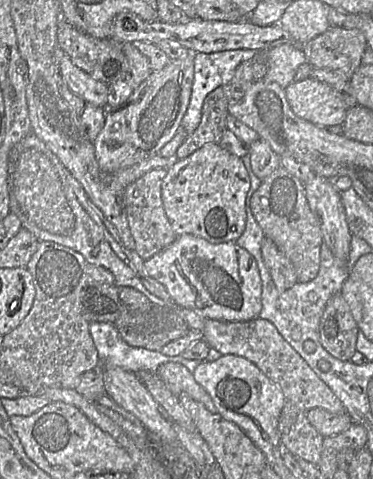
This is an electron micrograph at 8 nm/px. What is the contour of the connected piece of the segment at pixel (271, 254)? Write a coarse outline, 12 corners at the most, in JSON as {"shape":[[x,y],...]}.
{"shape":[[267,237],[264,266],[279,291],[299,283],[291,260]]}

